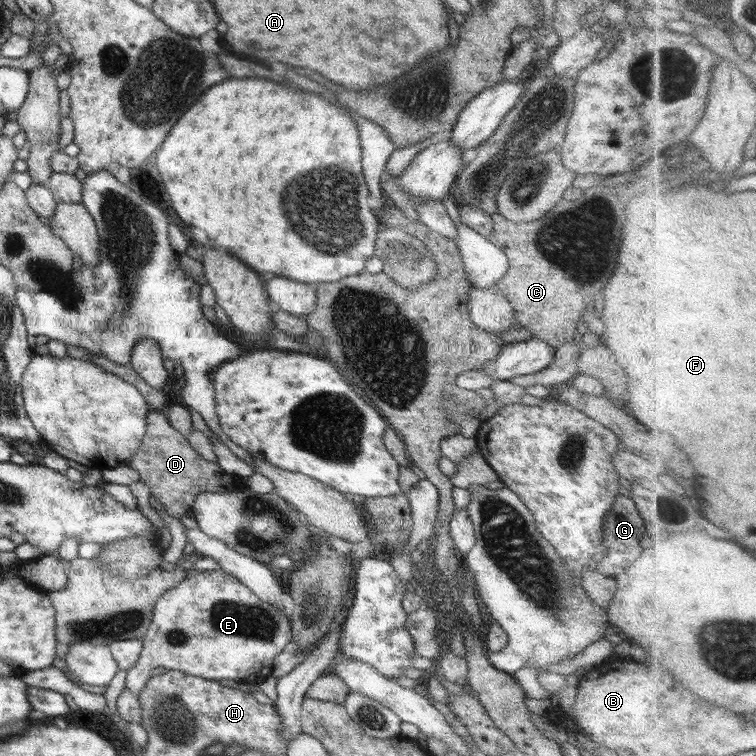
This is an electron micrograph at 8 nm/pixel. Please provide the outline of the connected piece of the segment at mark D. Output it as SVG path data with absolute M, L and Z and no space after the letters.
M155 410L149 412L146 421L147 430L141 446L138 448L136 455L125 465L138 471L140 482L145 483L150 488L152 499L160 502L170 515L180 518L186 512L190 514L192 503L196 500L196 496L200 495L200 492L232 492L238 489L246 489L243 478L226 473L218 463L208 462L208 460L200 457L200 454L196 453L194 448L190 446L186 437L170 425L166 411Z

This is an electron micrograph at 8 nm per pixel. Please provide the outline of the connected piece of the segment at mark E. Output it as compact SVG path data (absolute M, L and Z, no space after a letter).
M192 568L187 570L186 578L180 584L164 592L156 601L150 626L141 640L142 652L136 664L127 670L125 688L139 696L141 688L144 688L158 666L206 680L248 680L260 683L272 674L275 656L292 642L292 637L291 619L282 608L260 600L235 576L222 569L200 571Z

